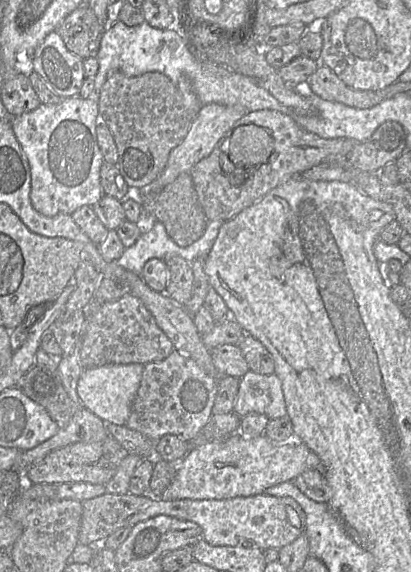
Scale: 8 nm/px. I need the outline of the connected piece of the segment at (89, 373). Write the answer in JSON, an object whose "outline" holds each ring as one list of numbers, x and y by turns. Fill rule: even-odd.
{"outline":[[109,364,83,369,77,384,77,393,84,407,106,424,125,425,133,401,140,387,144,365]]}

